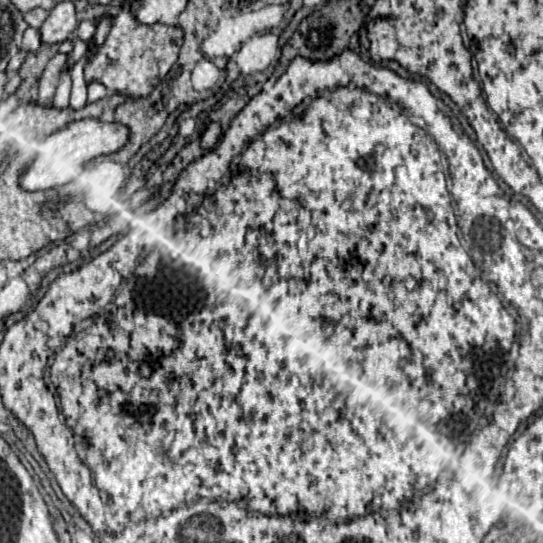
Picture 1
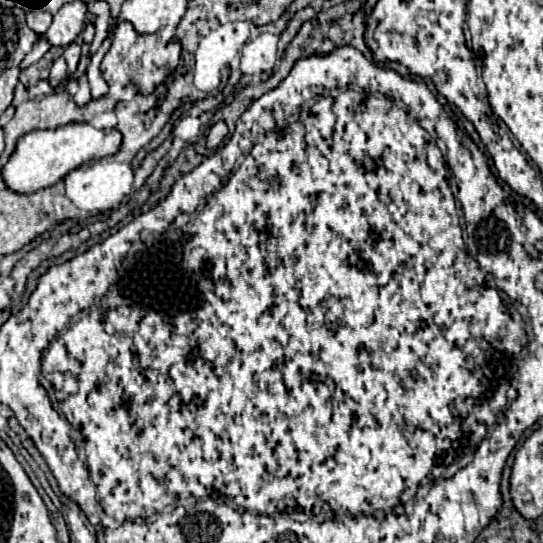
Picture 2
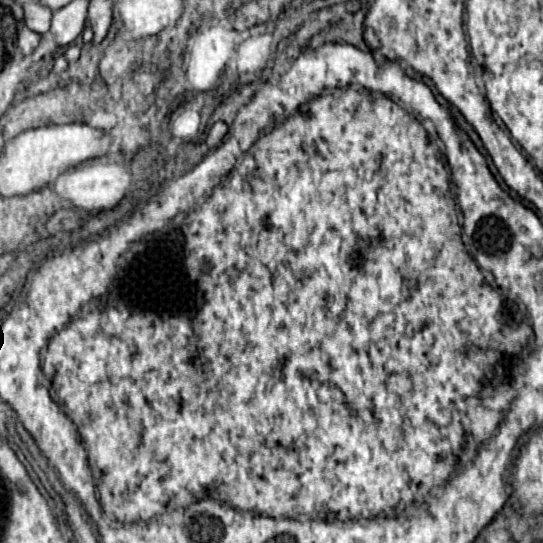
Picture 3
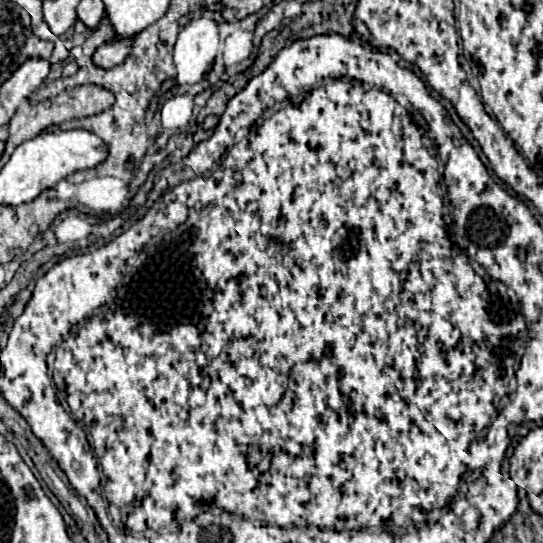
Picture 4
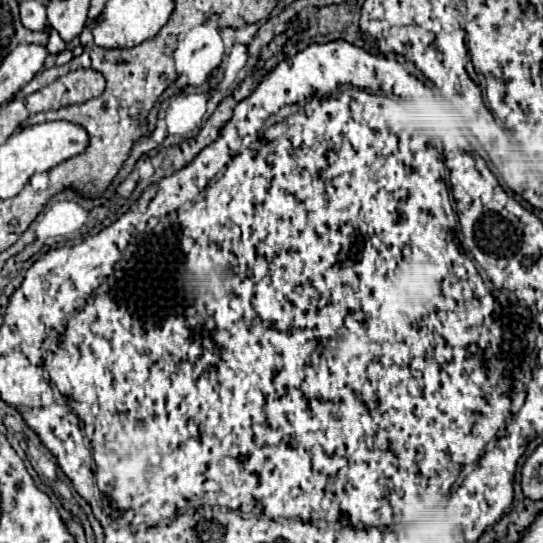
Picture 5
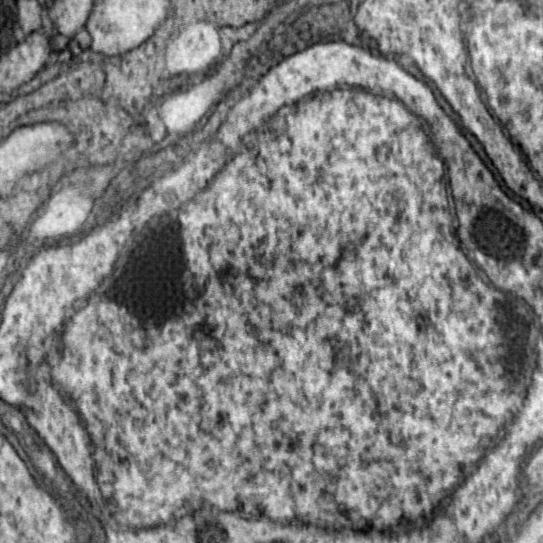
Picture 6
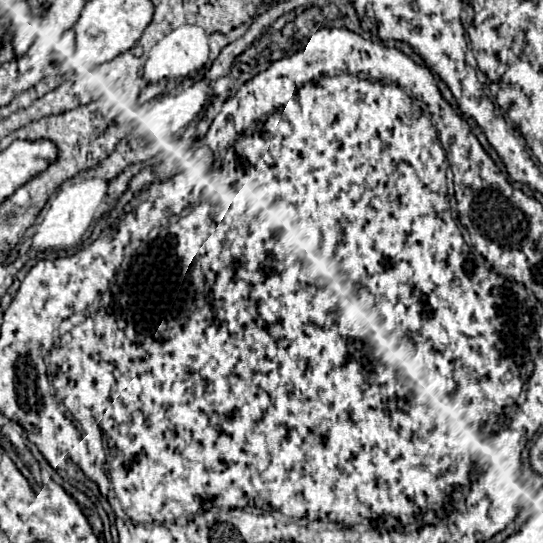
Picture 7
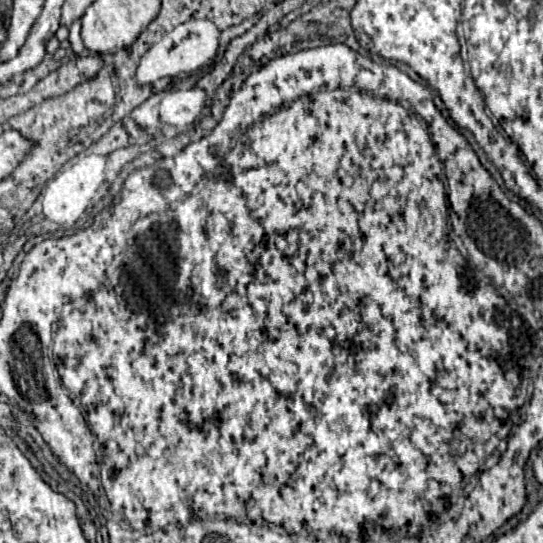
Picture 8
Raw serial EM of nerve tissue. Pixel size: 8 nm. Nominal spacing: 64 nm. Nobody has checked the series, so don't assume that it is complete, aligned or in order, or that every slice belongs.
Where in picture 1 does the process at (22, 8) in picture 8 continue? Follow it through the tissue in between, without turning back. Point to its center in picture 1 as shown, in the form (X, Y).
(37, 17)

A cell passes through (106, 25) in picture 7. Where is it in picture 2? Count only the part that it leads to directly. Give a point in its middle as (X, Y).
(149, 11)

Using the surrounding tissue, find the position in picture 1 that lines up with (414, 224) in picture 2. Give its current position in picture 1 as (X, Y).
(409, 220)

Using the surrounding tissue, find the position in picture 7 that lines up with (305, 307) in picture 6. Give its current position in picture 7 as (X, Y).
(316, 301)

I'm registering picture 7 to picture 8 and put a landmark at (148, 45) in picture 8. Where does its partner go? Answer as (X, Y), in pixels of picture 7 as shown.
(137, 50)

